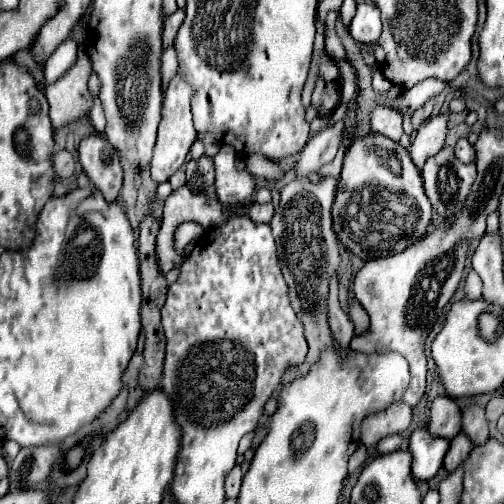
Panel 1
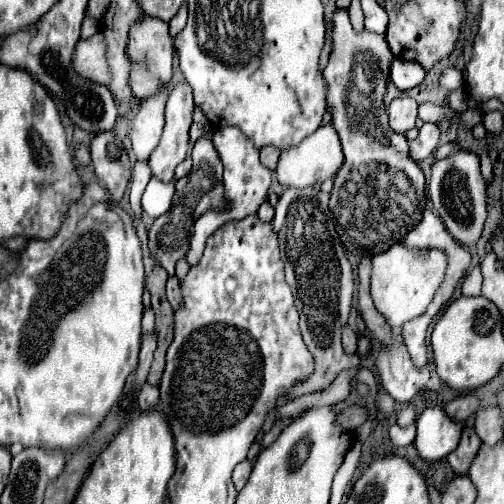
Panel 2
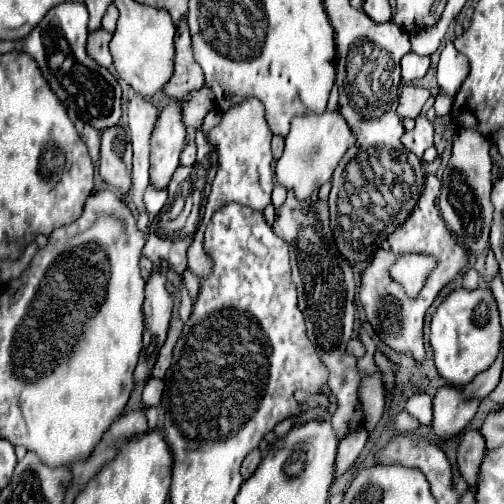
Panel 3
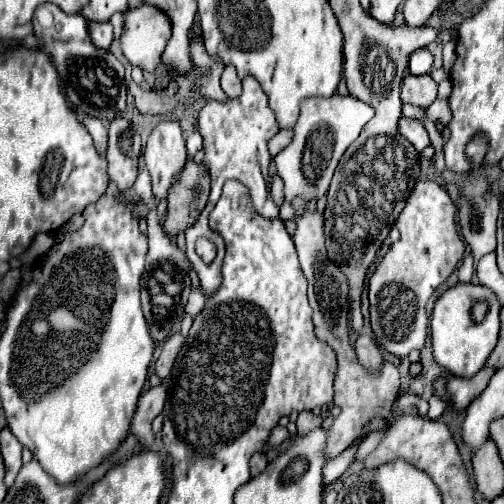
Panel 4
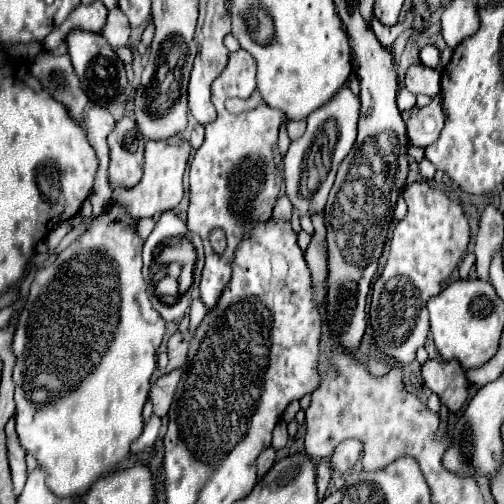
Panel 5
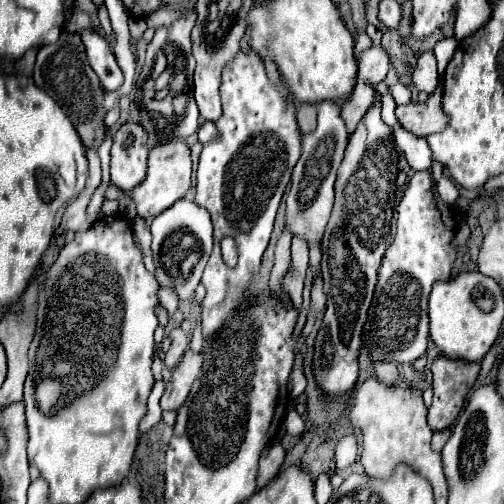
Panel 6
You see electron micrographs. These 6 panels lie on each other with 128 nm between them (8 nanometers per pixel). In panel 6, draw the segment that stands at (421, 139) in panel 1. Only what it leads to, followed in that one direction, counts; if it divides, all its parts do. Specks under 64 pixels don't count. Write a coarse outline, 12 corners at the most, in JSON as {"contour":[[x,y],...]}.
{"contour":[[442,88],[426,102],[396,106],[404,130],[438,134],[448,126]]}

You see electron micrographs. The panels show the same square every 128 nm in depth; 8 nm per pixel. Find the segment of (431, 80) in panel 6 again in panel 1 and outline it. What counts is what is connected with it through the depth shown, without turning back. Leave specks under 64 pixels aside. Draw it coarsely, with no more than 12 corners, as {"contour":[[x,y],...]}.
{"contour":[[378,106],[370,132],[398,142],[404,134],[400,114]]}

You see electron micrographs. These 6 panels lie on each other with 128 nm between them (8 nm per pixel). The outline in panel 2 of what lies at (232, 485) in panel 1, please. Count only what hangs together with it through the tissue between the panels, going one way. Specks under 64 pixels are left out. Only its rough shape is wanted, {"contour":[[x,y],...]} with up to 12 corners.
{"contour":[[242,460],[232,474],[236,490],[242,490],[250,478],[252,464]]}

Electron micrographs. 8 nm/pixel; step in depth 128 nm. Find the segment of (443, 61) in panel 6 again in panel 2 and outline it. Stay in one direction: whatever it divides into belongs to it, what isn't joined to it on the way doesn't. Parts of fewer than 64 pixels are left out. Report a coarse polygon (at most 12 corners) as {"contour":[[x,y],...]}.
{"contour":[[394,60],[392,84],[406,92],[424,80],[420,64]]}

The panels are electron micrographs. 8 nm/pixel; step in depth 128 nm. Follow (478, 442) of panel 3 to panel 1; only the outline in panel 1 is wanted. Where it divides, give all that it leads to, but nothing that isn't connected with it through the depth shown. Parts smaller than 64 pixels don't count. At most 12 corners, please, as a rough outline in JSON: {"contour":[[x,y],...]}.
{"contour":[[460,432],[444,456],[444,468],[454,472],[472,450]]}

